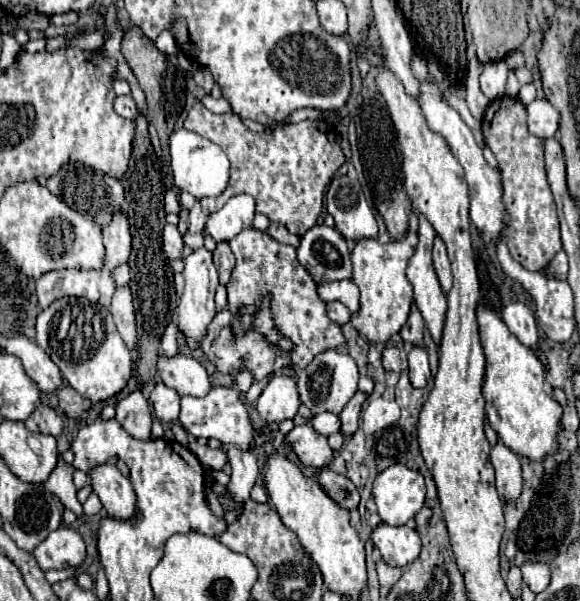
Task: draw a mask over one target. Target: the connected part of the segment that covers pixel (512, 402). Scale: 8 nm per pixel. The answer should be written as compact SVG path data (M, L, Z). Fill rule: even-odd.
M478 305L476 317L480 325L482 349L486 355L486 375L484 375L482 393L486 399L486 417L492 429L498 433L498 439L504 445L508 445L512 451L516 451L522 457L530 457L532 461L540 461L548 453L556 453L556 433L560 429L562 407L542 389L544 387L544 365L536 357L534 349L528 349L526 345L522 345L518 337L510 333L506 323L492 309L488 309L486 305Z

